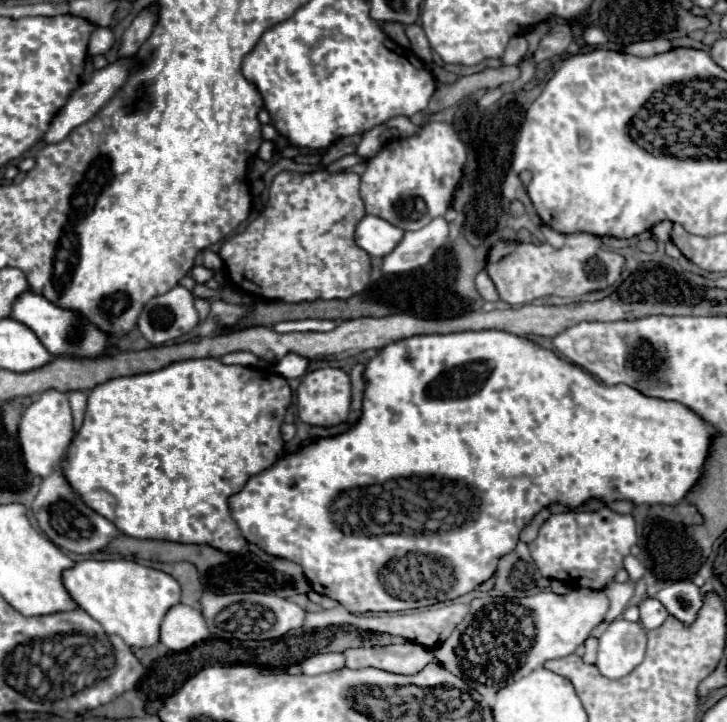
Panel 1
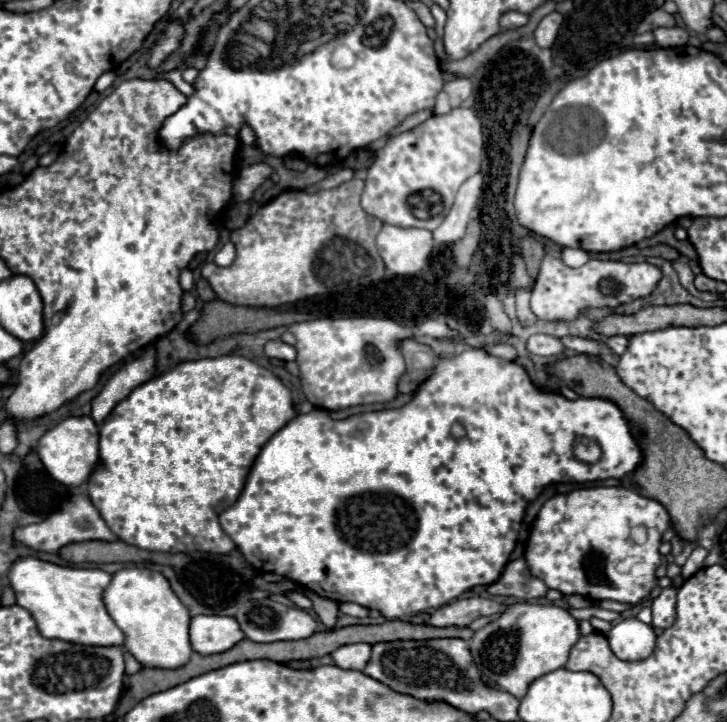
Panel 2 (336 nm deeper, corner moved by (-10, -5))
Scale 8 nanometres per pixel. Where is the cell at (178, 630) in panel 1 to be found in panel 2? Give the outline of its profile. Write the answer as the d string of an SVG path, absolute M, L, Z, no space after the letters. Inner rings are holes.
M194 616L190 624L192 648L202 656L226 652L244 638L244 632L232 616Z

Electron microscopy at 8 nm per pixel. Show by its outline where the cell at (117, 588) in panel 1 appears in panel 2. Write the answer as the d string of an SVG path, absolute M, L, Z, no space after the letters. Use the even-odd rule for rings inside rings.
M124 568L116 572L104 592L104 602L112 620L126 634L124 648L142 666L180 668L190 660L192 646L188 638L188 608L172 592L168 580L160 572L148 568Z

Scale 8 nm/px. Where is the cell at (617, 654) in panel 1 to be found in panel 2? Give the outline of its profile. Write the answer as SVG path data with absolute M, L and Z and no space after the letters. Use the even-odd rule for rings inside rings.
M626 618L612 626L608 642L620 660L644 660L654 650L656 634L652 626L640 622L638 618Z

